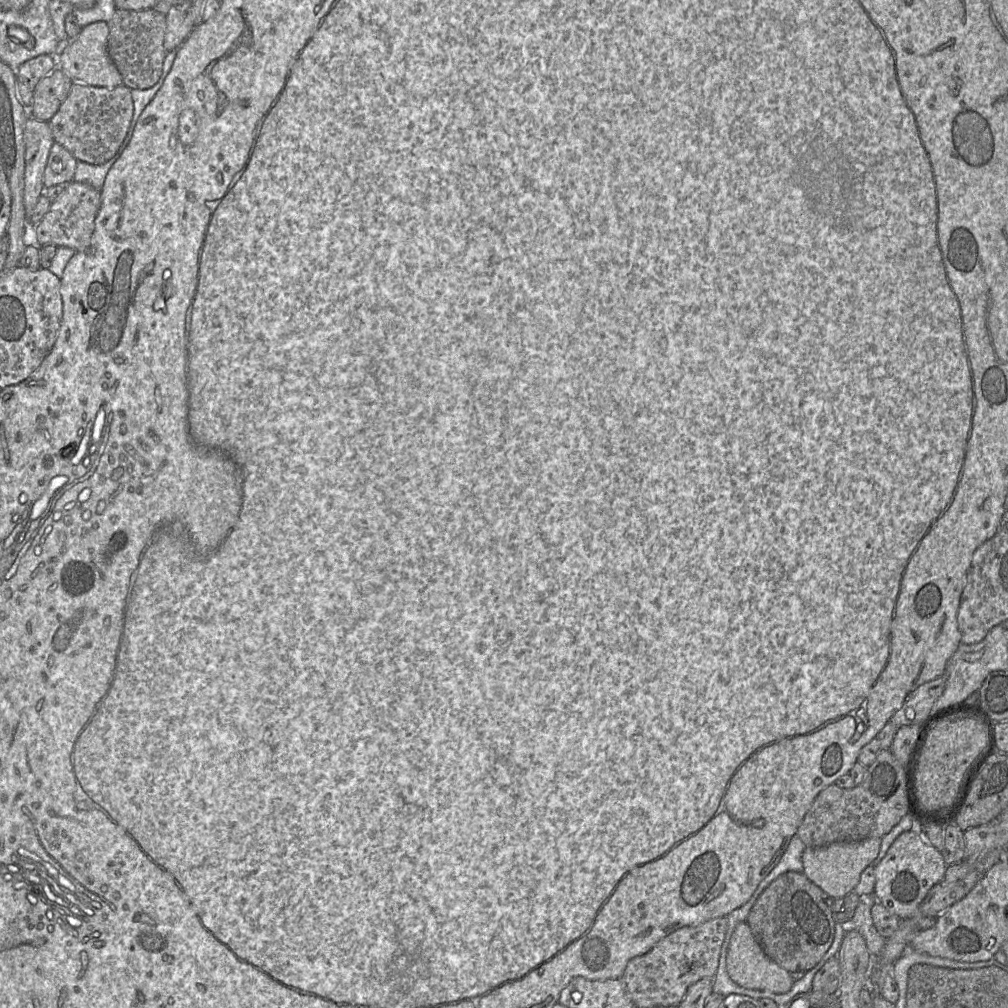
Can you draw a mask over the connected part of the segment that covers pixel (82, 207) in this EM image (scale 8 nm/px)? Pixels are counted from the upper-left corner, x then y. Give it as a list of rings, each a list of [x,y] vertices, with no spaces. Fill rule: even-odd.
[[[70,181],[65,185],[63,192],[51,203],[43,219],[32,226],[31,240],[40,247],[53,244],[56,247],[72,248],[75,252],[88,249],[100,205],[100,190],[87,183]]]

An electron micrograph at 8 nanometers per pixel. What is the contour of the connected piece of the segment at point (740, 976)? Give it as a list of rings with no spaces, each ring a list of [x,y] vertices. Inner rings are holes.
[[[747,921],[736,925],[728,946],[726,967],[730,978],[741,987],[767,990],[775,994],[788,992],[794,984],[791,973],[771,960],[756,941]]]

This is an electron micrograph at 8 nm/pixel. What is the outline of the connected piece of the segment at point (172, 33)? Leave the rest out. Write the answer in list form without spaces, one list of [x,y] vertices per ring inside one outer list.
[[[192,1],[171,6],[166,16],[165,50],[177,50],[194,28]]]

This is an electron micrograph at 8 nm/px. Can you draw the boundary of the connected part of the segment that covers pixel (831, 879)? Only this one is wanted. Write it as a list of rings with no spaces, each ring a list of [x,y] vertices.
[[[881,838],[857,842],[835,842],[822,847],[806,847],[802,854],[805,876],[832,898],[852,892],[863,870],[872,864],[880,850]]]

